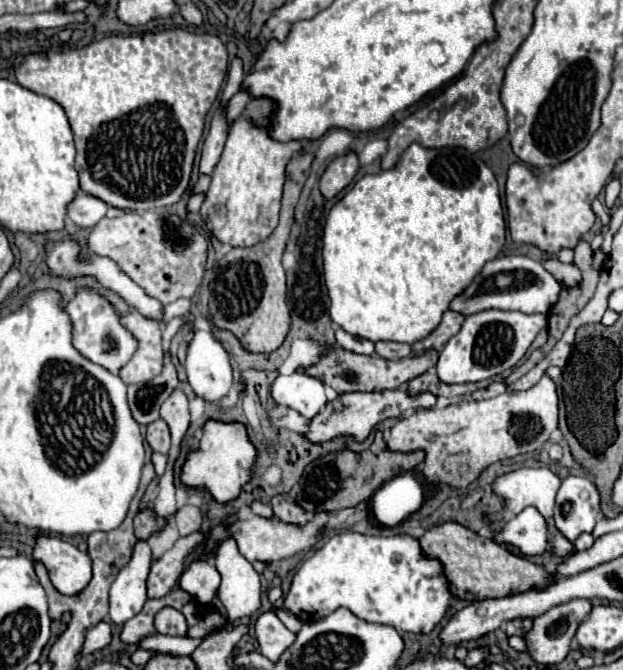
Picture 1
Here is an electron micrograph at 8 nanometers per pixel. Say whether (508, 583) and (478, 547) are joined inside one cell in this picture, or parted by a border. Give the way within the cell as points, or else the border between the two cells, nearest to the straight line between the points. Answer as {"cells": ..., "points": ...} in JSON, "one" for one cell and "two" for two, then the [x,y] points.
{"cells":"one","points":[[490,566]]}

